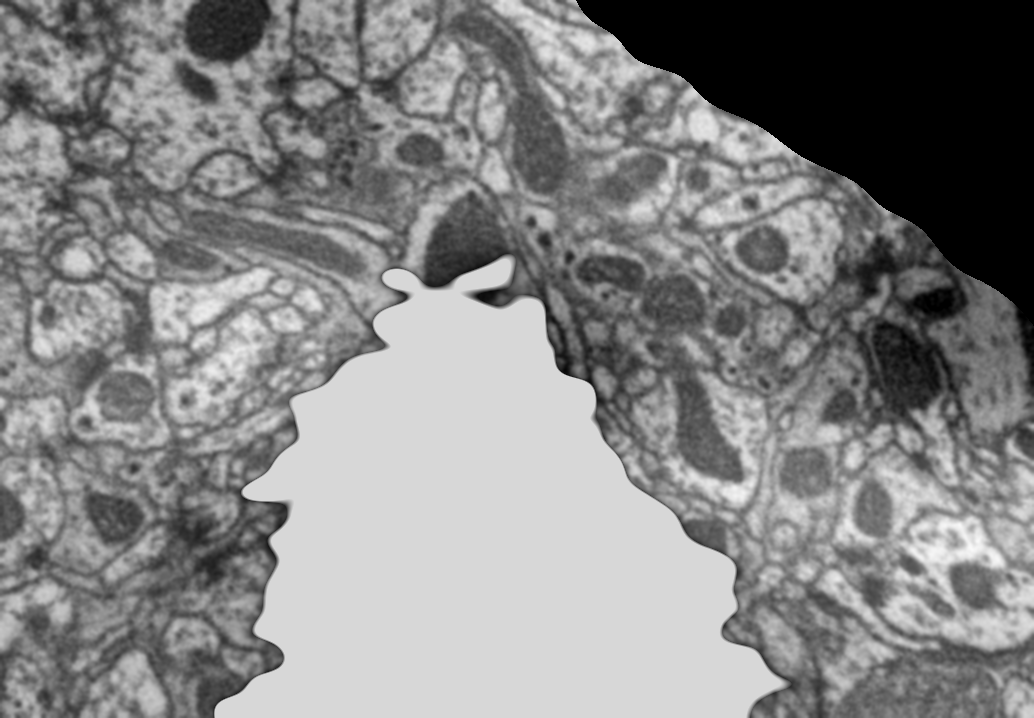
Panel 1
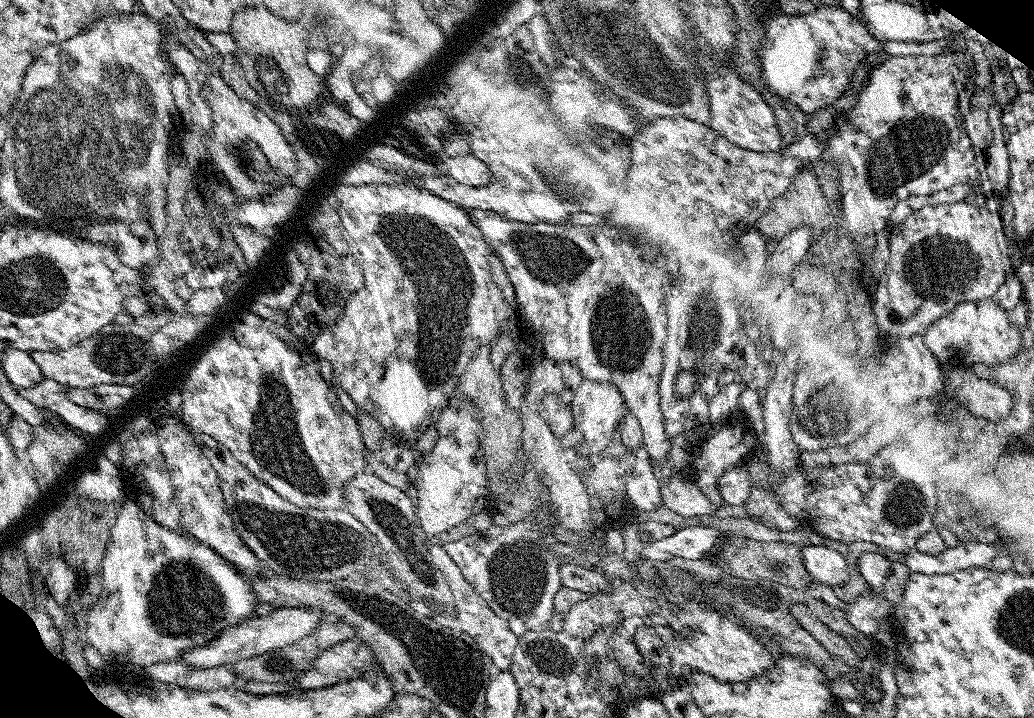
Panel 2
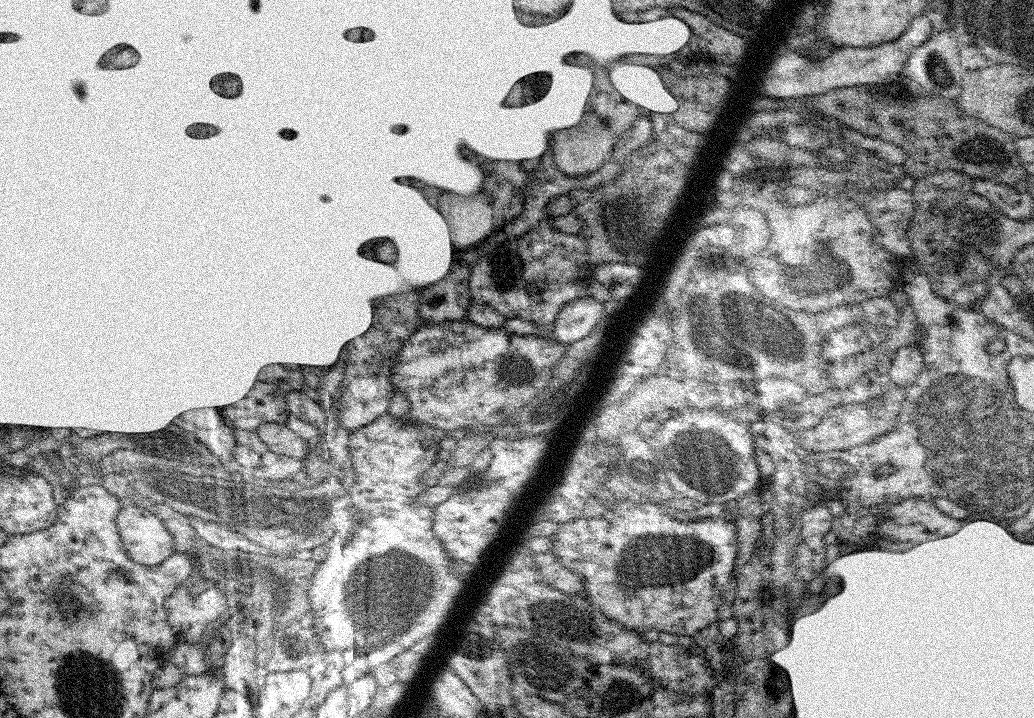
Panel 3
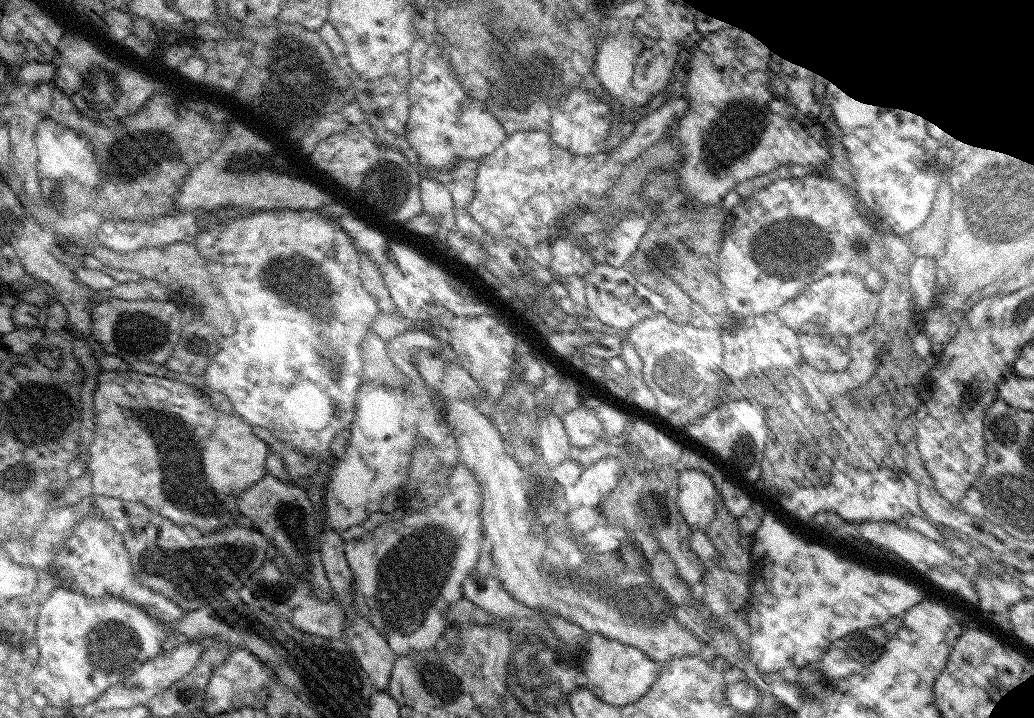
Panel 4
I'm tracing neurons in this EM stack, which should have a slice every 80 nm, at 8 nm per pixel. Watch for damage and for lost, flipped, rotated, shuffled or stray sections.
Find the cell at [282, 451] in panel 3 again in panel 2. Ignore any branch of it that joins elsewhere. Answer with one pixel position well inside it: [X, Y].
[680, 496]

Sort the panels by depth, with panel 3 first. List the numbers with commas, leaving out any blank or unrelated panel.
3, 1, 4, 2

